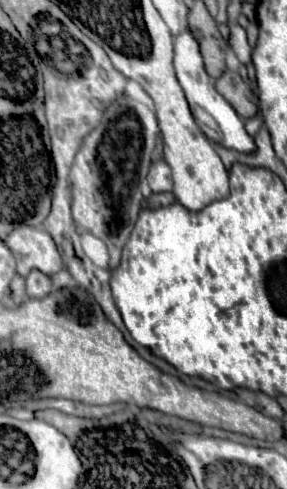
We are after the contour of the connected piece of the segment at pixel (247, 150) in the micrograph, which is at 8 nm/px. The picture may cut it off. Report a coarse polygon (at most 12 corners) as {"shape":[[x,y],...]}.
{"shape":[[190,30],[174,42],[174,68],[198,122],[212,142],[254,154],[244,120],[216,92]]}

